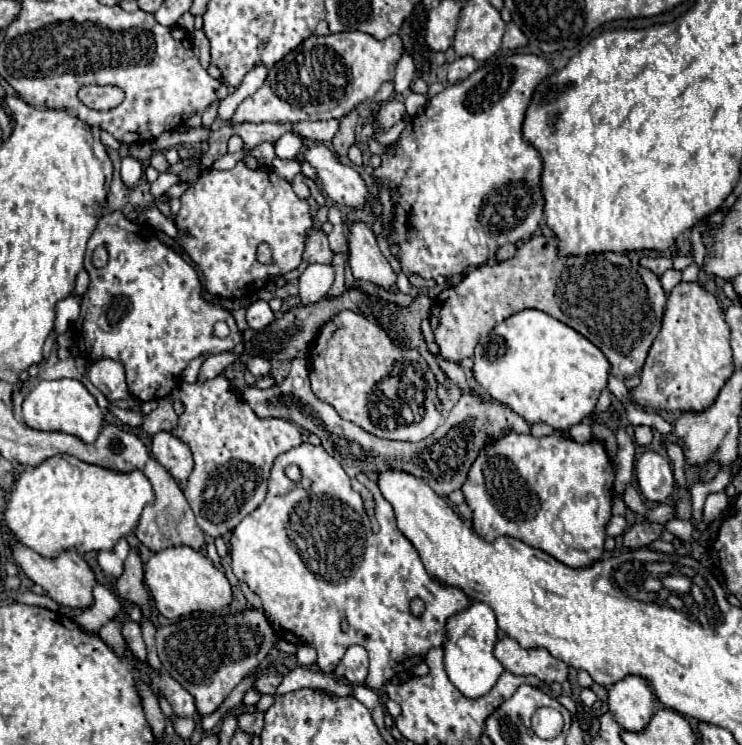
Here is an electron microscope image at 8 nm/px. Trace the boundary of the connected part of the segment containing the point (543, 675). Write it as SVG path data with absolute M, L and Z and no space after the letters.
M505 636L497 642L493 650L495 658L503 664L503 668L515 676L527 676L533 674L539 680L545 680L549 684L553 682L565 682L569 668L559 658L553 658L547 650L525 650L521 648L513 638Z

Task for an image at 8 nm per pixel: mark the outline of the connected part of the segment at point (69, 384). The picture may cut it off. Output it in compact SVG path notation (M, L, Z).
M61 378L61 380L41 380L29 396L23 400L23 420L29 428L41 430L41 432L65 432L71 436L77 436L79 440L91 444L99 436L99 430L103 426L103 412L97 406L97 400L93 394L73 378Z

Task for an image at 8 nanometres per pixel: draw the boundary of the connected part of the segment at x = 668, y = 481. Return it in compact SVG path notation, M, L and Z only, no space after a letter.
M645 452L639 462L639 488L651 502L665 502L673 488L673 466L671 460L657 454L657 452Z

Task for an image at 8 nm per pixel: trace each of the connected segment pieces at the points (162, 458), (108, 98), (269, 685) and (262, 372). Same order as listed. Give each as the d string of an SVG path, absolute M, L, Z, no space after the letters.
M159 432L153 436L151 452L159 464L163 464L177 482L187 482L189 474L193 472L193 456L181 440L171 436L169 432Z
M83 86L79 90L79 100L93 110L107 110L123 102L123 90L117 86Z
M267 674L267 676L257 678L255 688L257 688L261 694L275 694L277 686L281 684L281 680L283 680L281 674Z
M247 356L247 368L249 368L249 372L253 376L261 378L261 376L267 376L269 374L271 364L267 360L263 360L263 358L251 358L251 356Z

